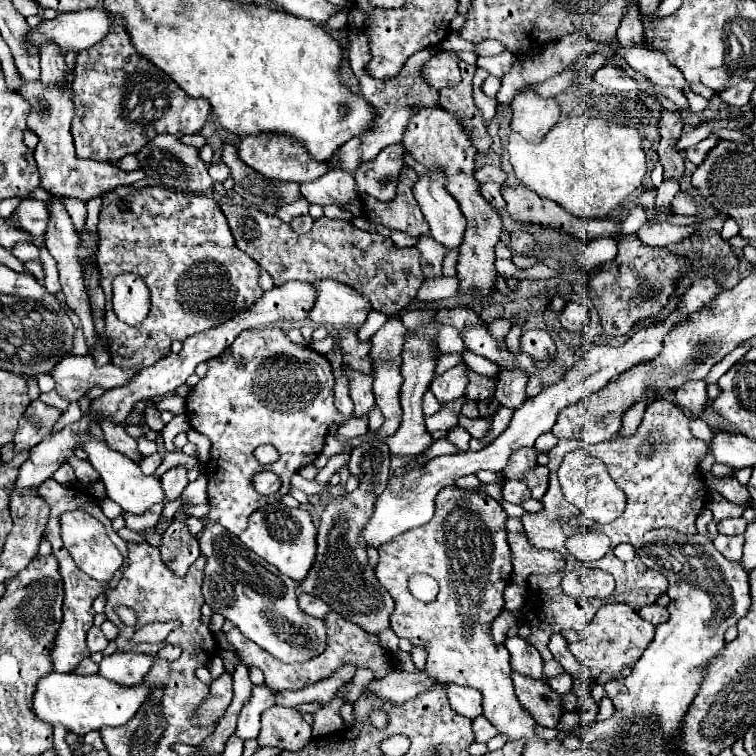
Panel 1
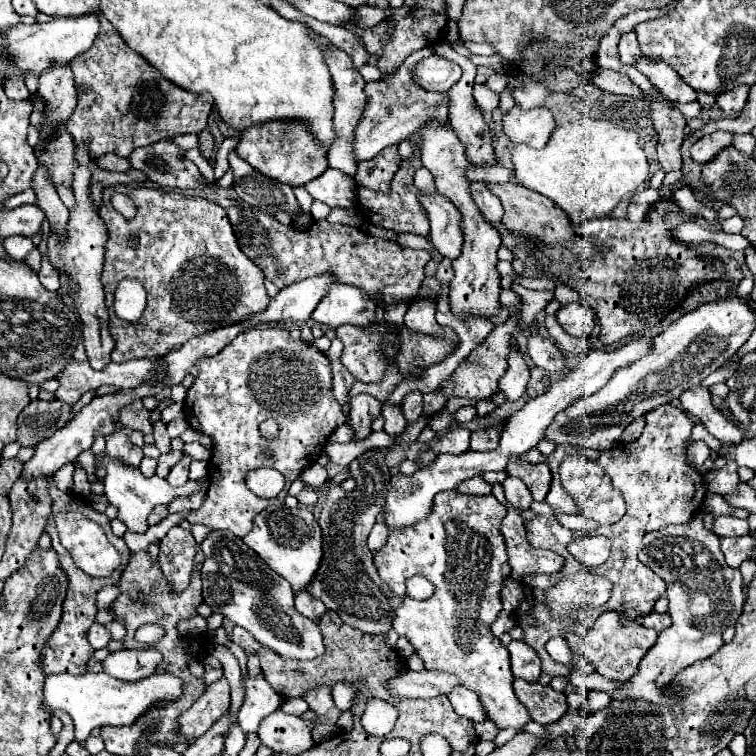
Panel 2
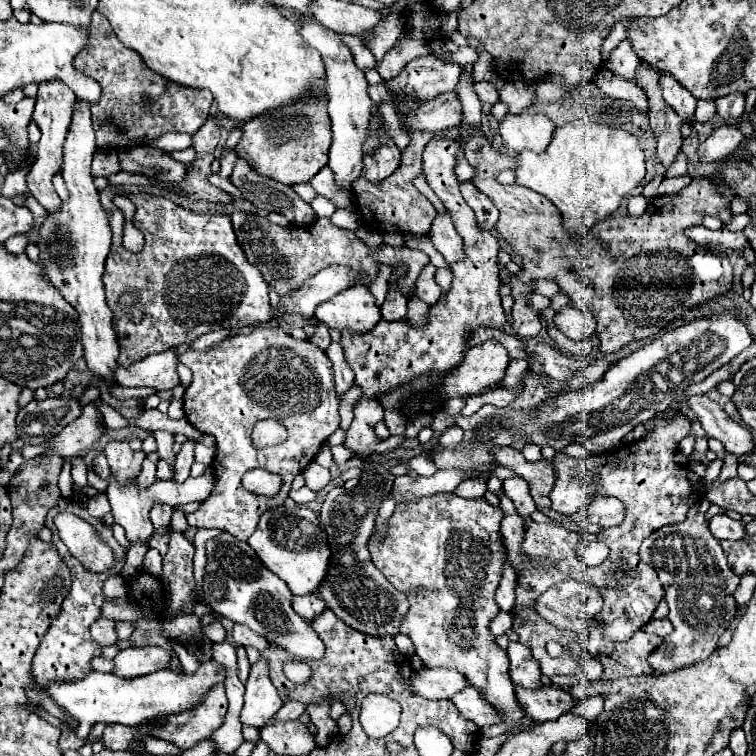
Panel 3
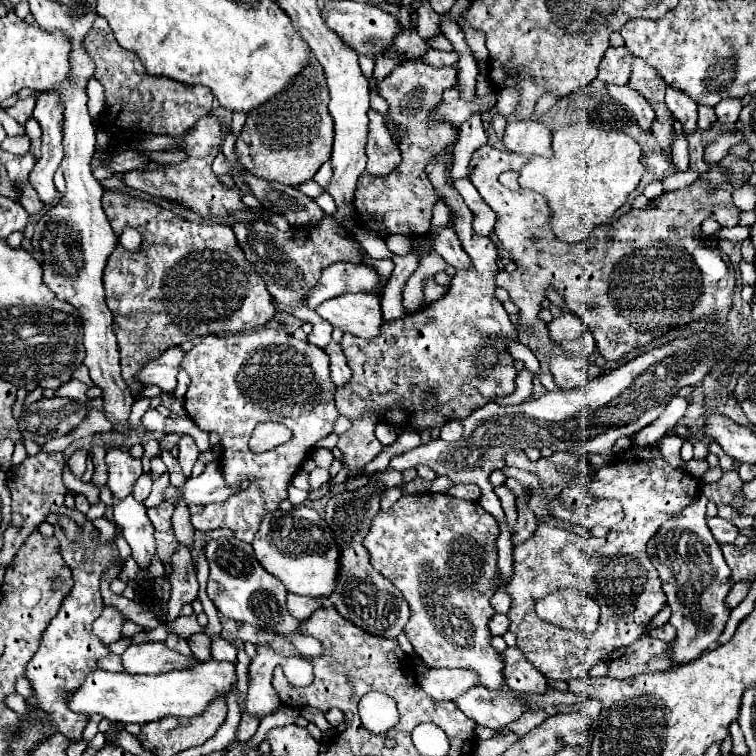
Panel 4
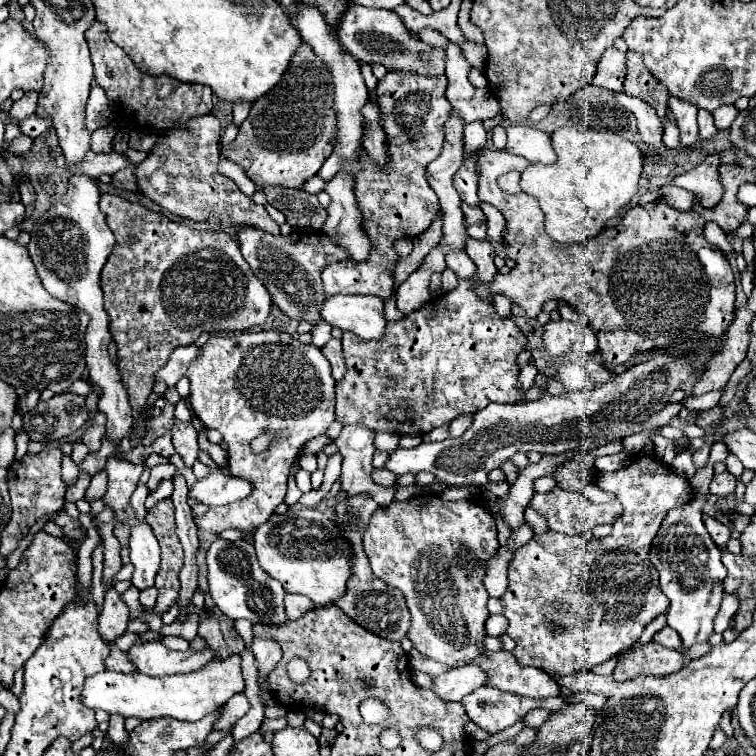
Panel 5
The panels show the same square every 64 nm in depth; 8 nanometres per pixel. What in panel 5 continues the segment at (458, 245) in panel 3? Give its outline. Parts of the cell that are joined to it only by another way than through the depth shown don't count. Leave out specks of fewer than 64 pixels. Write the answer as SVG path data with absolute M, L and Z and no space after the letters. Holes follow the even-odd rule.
M458 250L448 252L446 264L448 264L448 268L456 274L456 278L468 280L468 278L472 278L474 272L476 272L476 266L474 266L474 262L468 258L466 252L458 252Z

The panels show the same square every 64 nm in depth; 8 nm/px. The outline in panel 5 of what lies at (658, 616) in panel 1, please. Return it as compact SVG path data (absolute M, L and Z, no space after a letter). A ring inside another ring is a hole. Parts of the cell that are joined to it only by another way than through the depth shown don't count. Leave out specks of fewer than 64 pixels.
M662 628L654 638L652 638L652 642L656 642L656 644L662 644L664 648L670 648L670 650L682 650L682 640L680 640L680 636L678 636L678 632L674 632L672 628Z

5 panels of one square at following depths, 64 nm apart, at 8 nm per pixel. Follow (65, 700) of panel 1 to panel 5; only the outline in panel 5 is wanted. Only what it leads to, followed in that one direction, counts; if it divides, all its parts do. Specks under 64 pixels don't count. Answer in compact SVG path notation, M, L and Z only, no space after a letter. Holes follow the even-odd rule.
M232 654L226 660L212 660L202 668L202 672L192 674L174 674L164 678L150 678L146 674L122 674L122 672L100 672L86 680L82 692L82 702L88 708L100 708L108 714L122 714L124 718L134 716L138 720L170 716L184 722L196 722L218 708L222 708L234 694L244 692L244 678L240 670L240 656Z

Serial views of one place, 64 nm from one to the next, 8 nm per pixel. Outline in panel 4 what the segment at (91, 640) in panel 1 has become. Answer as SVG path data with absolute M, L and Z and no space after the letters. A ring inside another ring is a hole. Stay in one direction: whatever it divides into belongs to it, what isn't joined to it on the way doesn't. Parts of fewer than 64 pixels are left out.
M104 606L102 616L92 624L92 628L94 628L94 634L108 646L108 644L120 640L122 624L124 624L124 616L116 608Z

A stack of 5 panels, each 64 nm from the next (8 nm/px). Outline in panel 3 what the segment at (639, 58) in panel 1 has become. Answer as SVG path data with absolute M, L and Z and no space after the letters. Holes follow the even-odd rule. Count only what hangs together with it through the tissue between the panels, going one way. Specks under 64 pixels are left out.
M662 76L662 90L664 90L664 100L666 104L688 124L694 122L694 110L696 110L696 100L694 96L690 96L690 92L686 92L686 88L682 88L676 80L670 80L670 76Z

